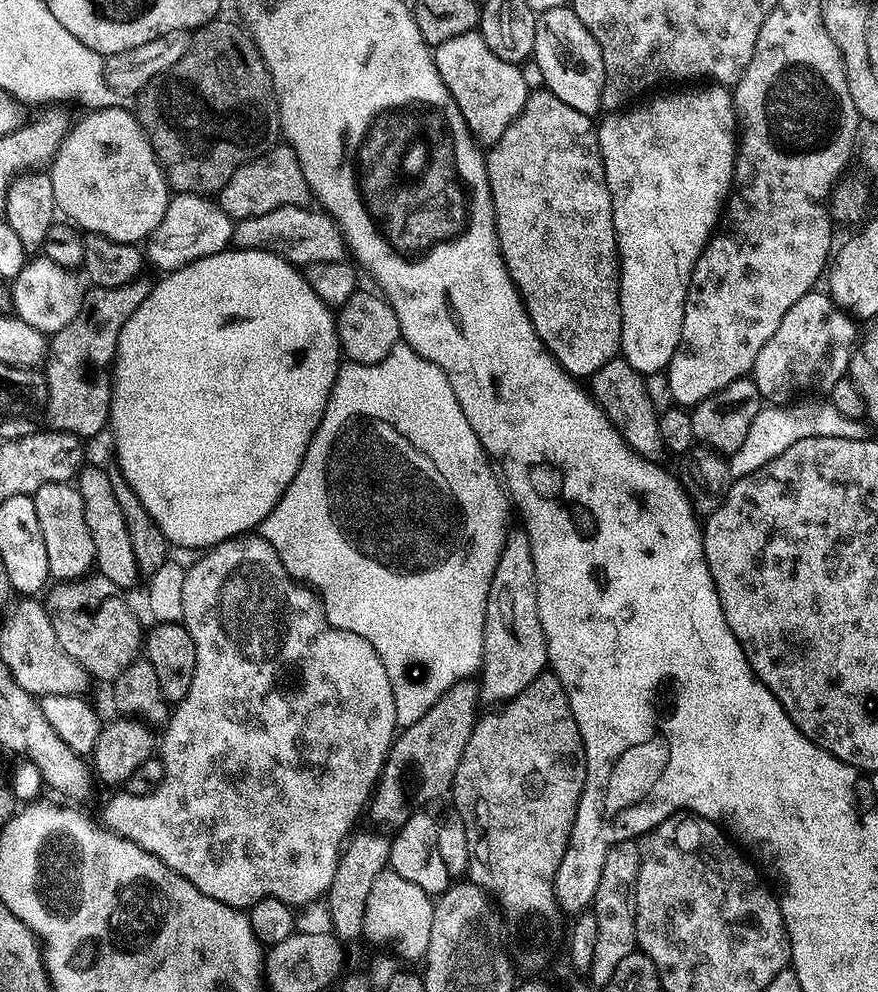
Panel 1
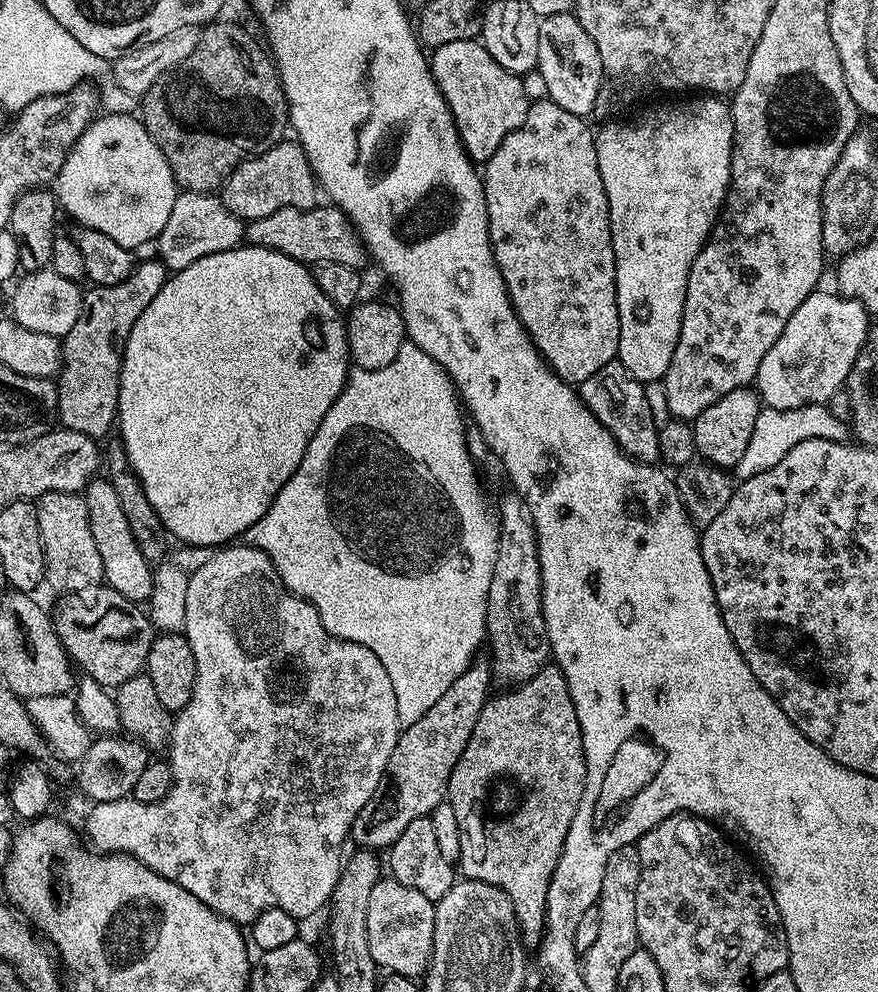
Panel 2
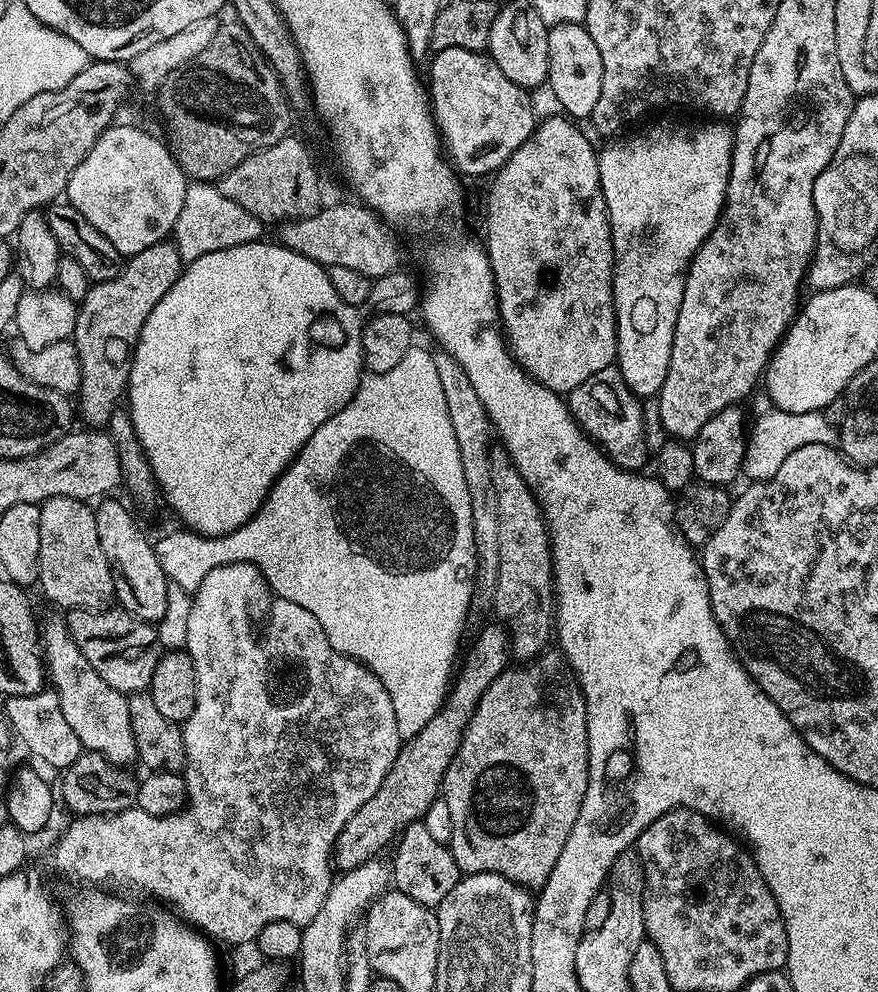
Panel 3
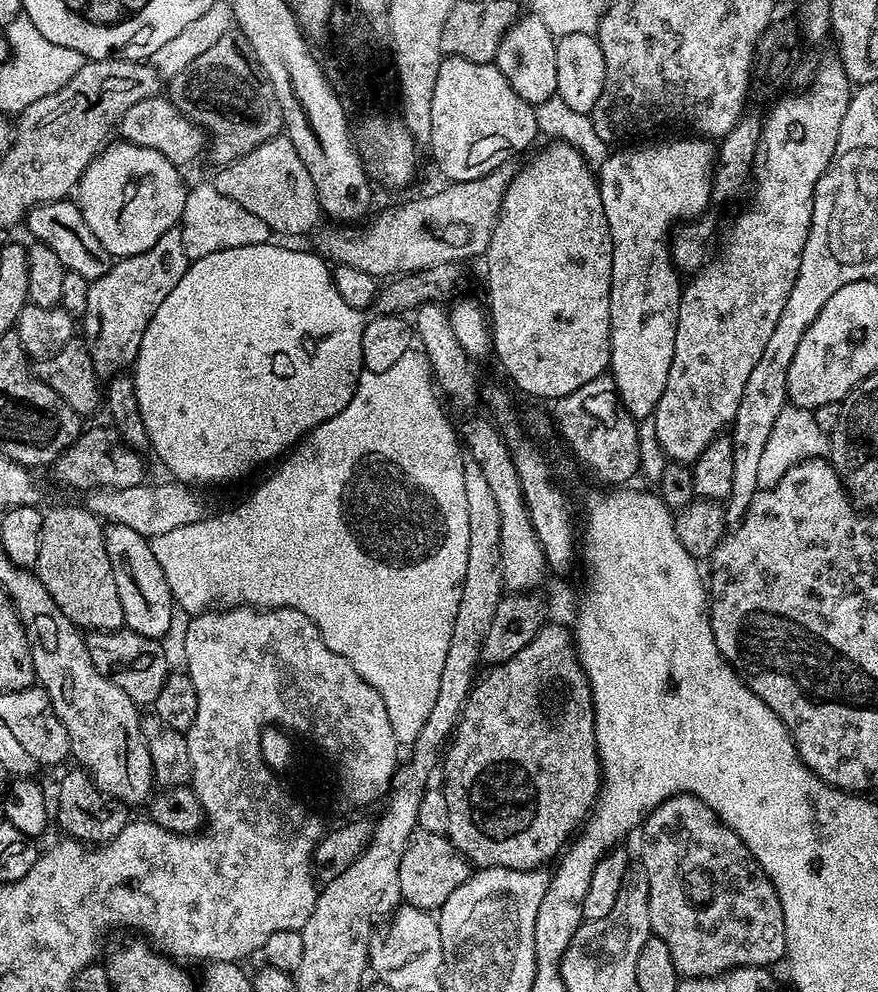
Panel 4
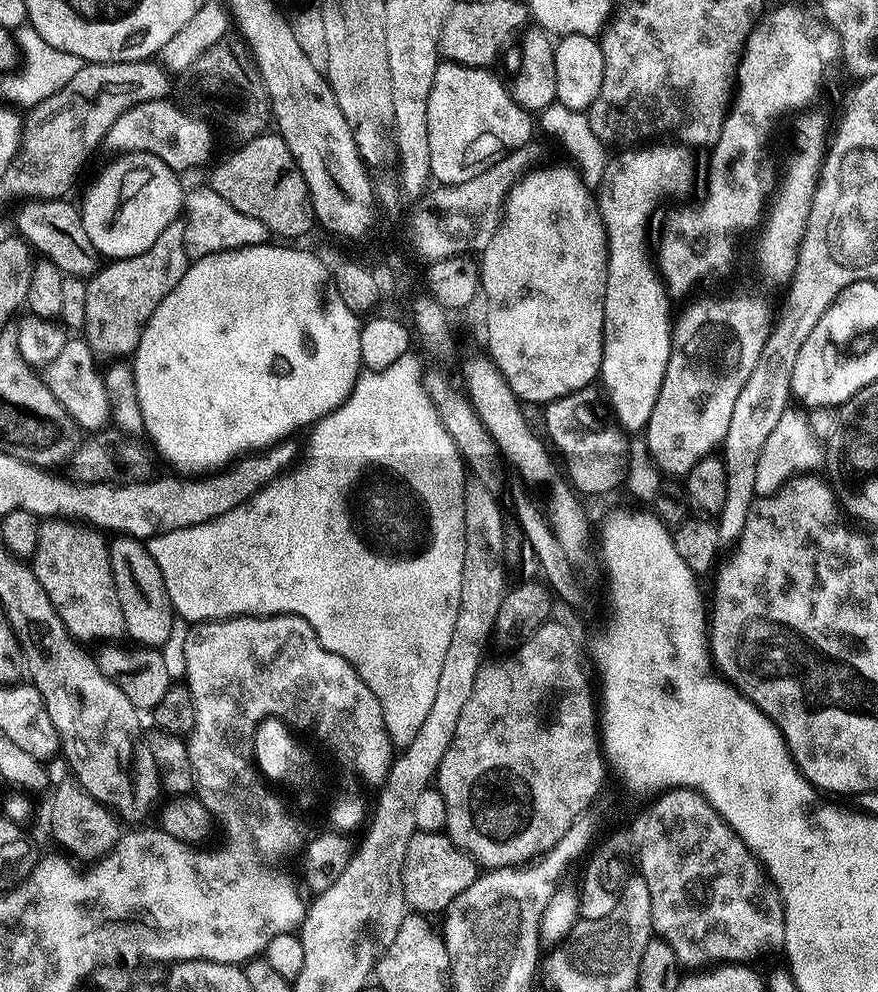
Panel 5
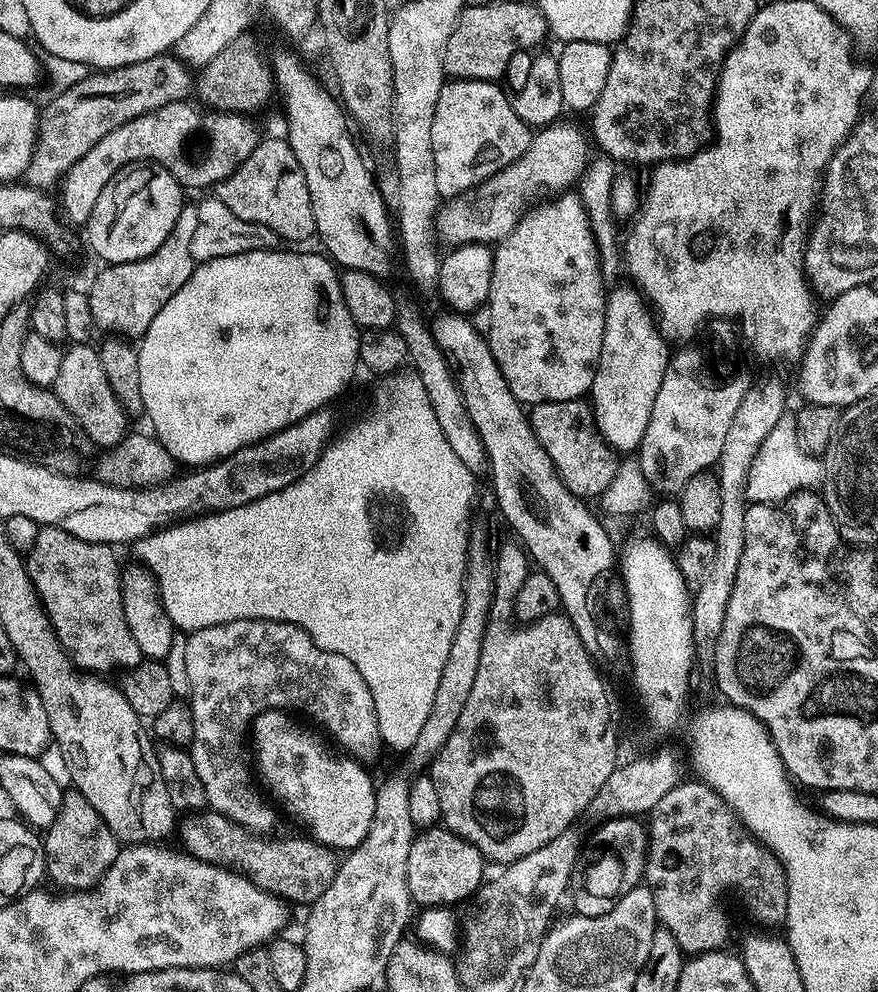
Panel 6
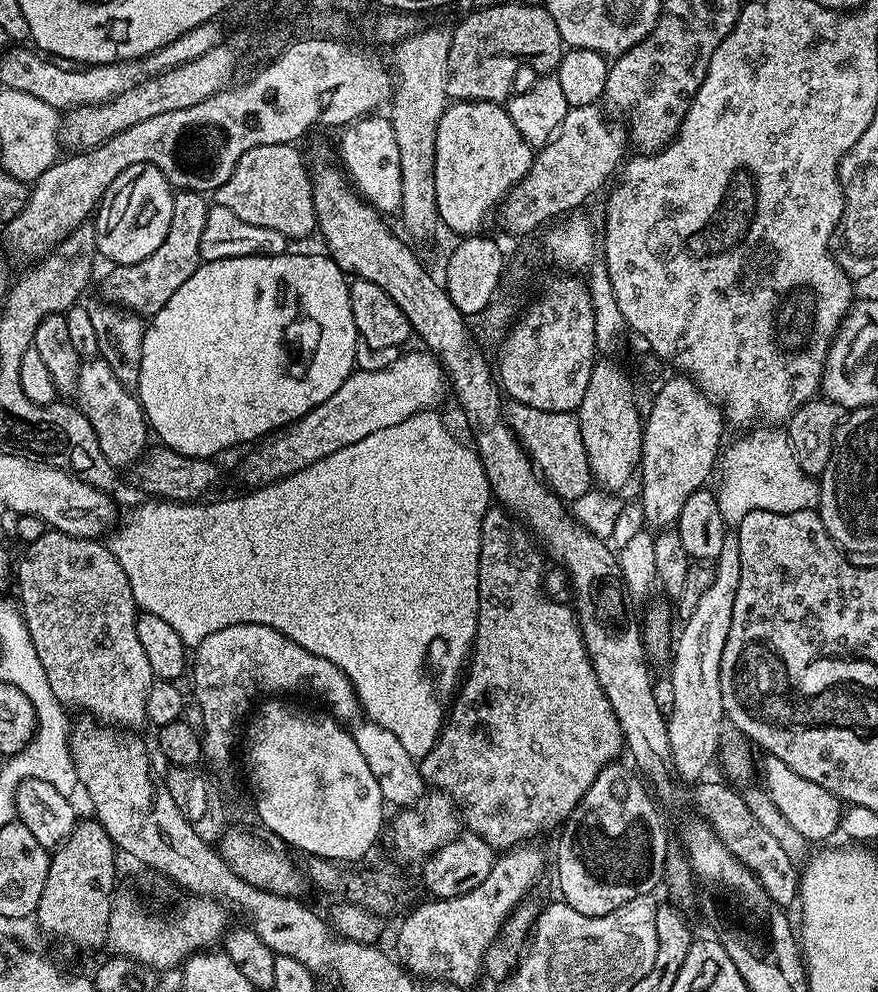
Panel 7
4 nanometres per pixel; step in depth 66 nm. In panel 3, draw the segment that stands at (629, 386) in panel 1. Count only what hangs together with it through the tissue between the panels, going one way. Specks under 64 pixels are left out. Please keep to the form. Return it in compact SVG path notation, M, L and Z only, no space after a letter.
M613 366L606 370L598 370L598 374L586 378L582 386L567 393L566 403L580 429L604 449L613 464L626 469L627 472L640 472L647 460L649 463L650 437L644 431L642 400L626 386L619 367Z

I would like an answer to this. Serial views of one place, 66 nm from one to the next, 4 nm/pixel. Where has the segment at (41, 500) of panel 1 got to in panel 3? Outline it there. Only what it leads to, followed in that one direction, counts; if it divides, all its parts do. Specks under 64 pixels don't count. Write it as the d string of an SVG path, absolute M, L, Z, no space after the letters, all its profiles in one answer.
M59 496L40 505L38 566L38 588L41 588L58 607L64 608L60 610L96 610L113 599L111 568L102 552L101 543L98 542L94 508L91 503Z

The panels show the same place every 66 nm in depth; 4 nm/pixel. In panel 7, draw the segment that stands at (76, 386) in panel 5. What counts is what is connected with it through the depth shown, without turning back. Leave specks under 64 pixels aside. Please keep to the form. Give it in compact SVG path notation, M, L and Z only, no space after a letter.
M88 358L81 363L74 404L90 422L90 426L94 426L98 446L102 446L102 454L106 454L113 468L127 469L144 455L150 444L150 425L144 410L139 399L114 376L106 361Z

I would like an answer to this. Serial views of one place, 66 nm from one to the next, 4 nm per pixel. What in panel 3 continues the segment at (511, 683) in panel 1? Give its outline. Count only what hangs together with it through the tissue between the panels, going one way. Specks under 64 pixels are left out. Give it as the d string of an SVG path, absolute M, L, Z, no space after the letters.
M496 444L489 449L489 466L492 486L498 509L498 578L490 603L496 607L495 619L505 625L512 641L512 656L520 662L531 662L549 647L548 639L554 636L554 581L552 578L552 543L548 540L548 529L536 496L529 490L526 481L518 474L513 460L503 448Z

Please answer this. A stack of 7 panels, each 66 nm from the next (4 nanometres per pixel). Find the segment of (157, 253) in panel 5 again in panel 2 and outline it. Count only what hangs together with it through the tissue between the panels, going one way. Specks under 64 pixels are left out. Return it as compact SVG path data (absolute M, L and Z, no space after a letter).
M153 258L145 264L137 263L132 273L114 286L92 286L84 292L78 322L74 322L74 326L70 326L70 330L62 337L58 420L63 427L93 438L107 437L113 431L117 423L120 367L124 361L128 335L134 322L142 318L142 310L154 302L154 294L162 290L169 275L170 270L164 261Z

